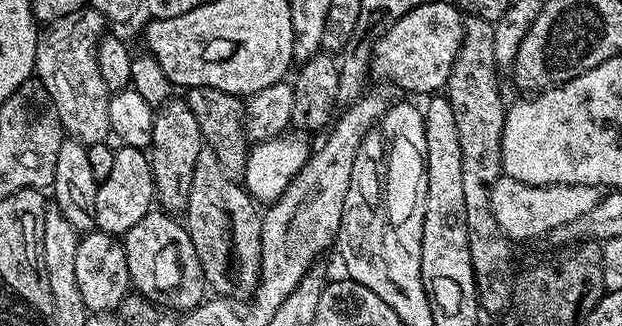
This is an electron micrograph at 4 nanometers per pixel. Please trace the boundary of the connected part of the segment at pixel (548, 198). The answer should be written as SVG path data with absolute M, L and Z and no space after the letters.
M504 174L489 189L489 201L495 222L502 233L513 242L533 240L536 236L548 237L551 230L575 222L575 218L587 214L600 203L602 197L602 193L591 184L535 186Z

